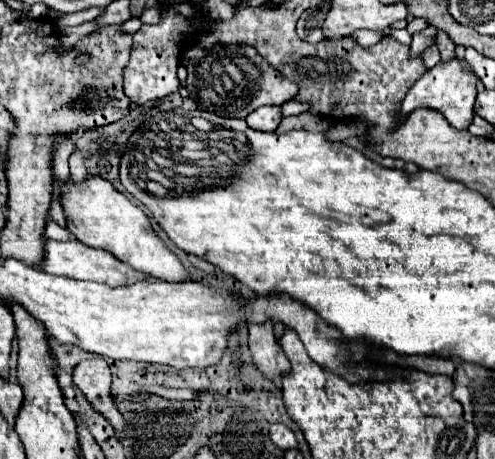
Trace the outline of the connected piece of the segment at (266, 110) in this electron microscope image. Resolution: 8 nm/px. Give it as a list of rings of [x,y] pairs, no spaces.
[[[261,106],[257,110],[253,110],[249,116],[247,116],[247,124],[253,128],[253,130],[263,130],[263,132],[273,132],[279,122],[281,122],[281,110],[279,106]]]

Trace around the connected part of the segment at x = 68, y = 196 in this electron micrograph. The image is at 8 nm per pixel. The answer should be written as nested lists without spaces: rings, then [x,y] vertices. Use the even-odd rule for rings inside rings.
[[[89,176],[81,186],[75,184],[65,184],[61,188],[61,202],[65,208],[65,216],[67,216],[67,230],[75,234],[75,238],[91,248],[103,248],[111,254],[117,256],[117,260],[133,266],[135,270],[157,278],[157,280],[167,280],[167,282],[185,282],[189,280],[189,272],[183,268],[181,260],[165,246],[165,242],[155,234],[149,218],[145,216],[145,212],[141,212],[139,206],[135,206],[127,196],[123,196],[121,192],[117,192],[113,188],[111,182],[99,178],[99,176]]]

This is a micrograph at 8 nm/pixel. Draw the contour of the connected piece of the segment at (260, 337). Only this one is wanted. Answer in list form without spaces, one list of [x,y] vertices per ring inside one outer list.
[[[267,320],[263,324],[249,322],[249,350],[253,362],[267,378],[277,378],[289,370],[289,360],[285,352],[277,346],[273,336],[273,322]]]

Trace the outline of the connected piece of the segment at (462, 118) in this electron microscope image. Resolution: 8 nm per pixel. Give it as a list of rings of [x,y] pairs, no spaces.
[[[451,58],[447,62],[439,62],[431,70],[427,70],[405,94],[401,102],[401,114],[409,114],[419,106],[439,110],[447,122],[455,128],[467,128],[473,120],[473,106],[475,106],[475,96],[477,96],[477,74],[471,68],[471,64],[465,58]]]

